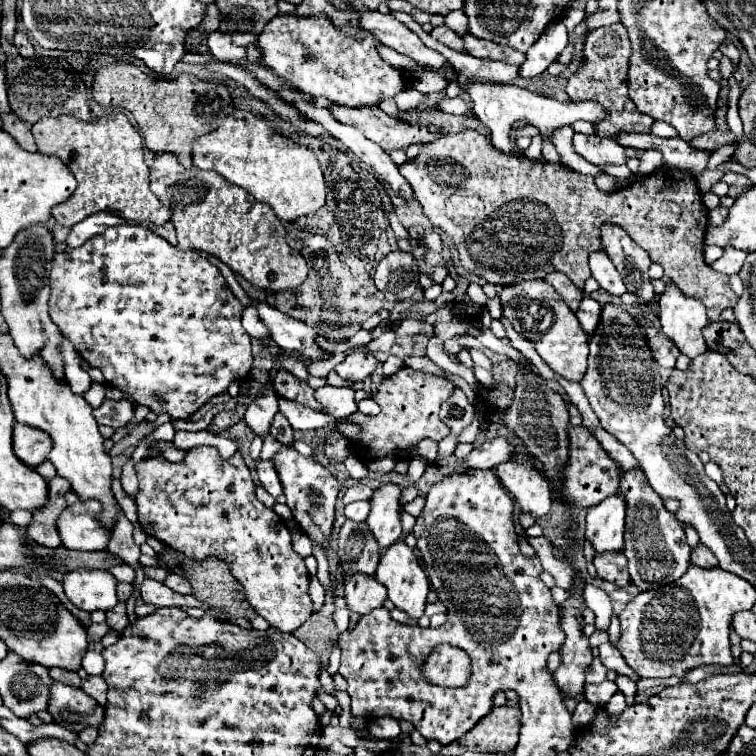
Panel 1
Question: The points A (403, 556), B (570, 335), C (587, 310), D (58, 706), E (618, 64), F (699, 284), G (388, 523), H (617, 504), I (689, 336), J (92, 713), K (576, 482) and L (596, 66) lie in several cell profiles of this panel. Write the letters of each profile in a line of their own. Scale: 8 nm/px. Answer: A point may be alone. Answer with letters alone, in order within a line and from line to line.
A
B
C
D J
E L
F
G
H
I
K

